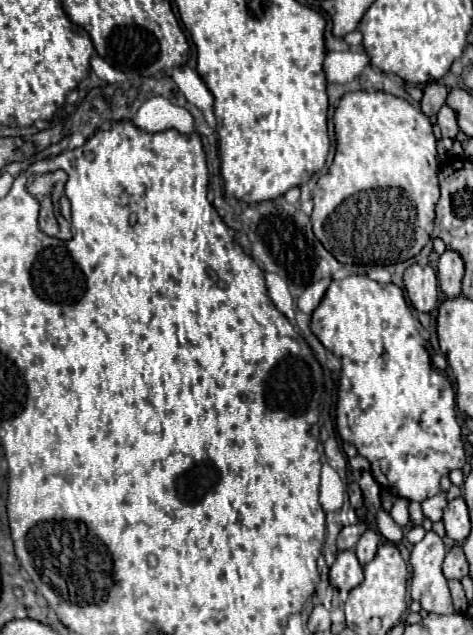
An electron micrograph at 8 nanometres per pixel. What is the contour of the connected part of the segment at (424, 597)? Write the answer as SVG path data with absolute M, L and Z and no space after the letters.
M427 532L421 542L411 550L411 598L417 600L423 610L435 614L453 614L453 600L447 586L447 578L441 572L445 558L443 540L435 532Z

